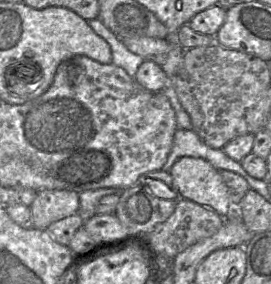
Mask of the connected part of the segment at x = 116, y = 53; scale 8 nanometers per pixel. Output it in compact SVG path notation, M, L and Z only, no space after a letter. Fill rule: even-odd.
M98 18L87 20L91 29L102 37L110 46L112 62L114 65L123 68L134 78L139 66L145 61L143 57L132 53L114 33L112 33Z

